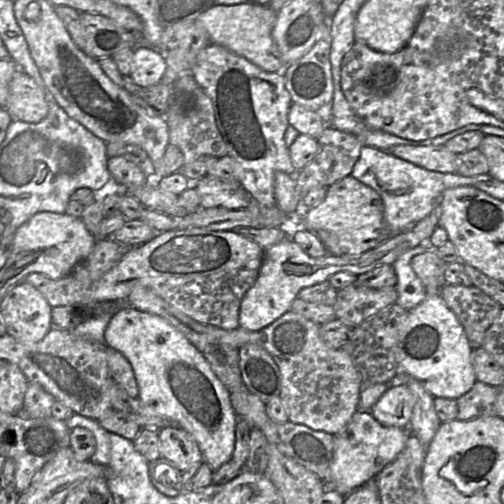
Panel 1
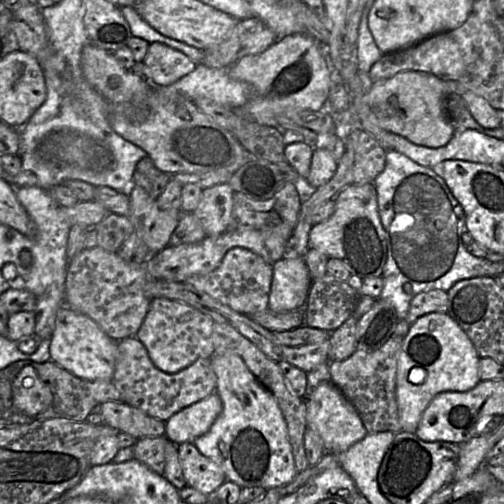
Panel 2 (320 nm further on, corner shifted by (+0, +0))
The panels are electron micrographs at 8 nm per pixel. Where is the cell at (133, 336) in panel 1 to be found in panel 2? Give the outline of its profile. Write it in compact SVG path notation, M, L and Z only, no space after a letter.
M213 354L210 360L217 377L215 392L222 401L223 409L209 431L196 438L193 445L223 470L227 480L241 488L261 487L268 490L289 484L298 472L295 468L287 425L275 397L238 356Z

